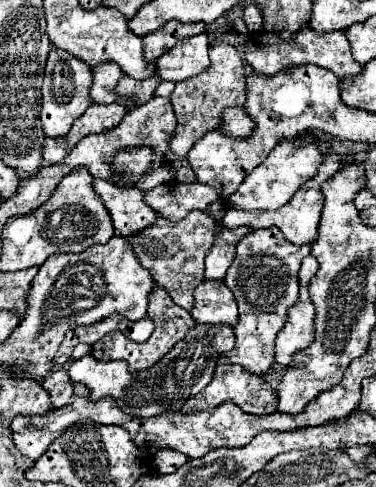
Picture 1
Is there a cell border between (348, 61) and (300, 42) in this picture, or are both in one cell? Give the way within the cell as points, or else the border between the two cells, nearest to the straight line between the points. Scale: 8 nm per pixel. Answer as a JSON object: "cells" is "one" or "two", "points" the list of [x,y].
{"cells":"one","points":[[308,37]]}

